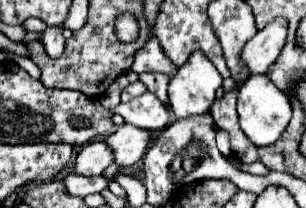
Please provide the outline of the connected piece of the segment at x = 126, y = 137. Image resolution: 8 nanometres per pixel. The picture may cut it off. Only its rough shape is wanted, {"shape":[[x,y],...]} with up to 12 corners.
{"shape":[[124,124],[106,142],[116,164],[134,166],[152,132]]}

